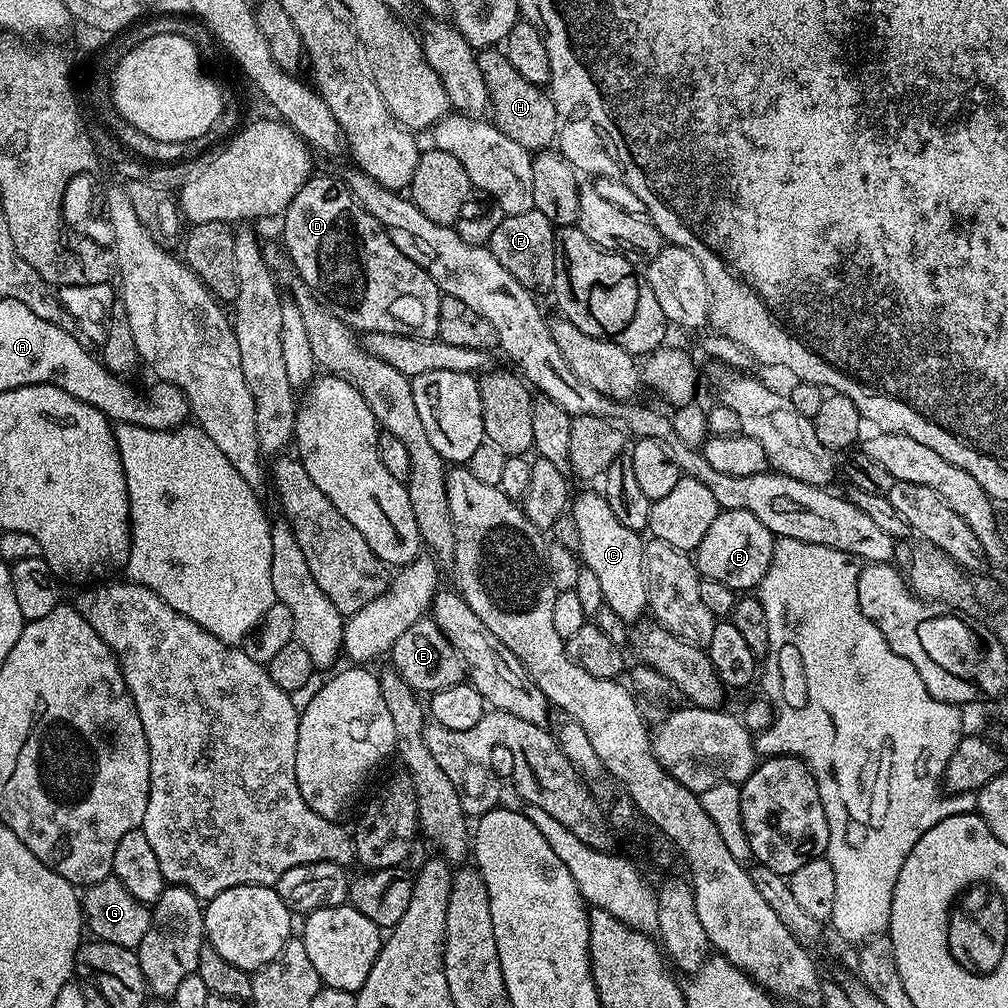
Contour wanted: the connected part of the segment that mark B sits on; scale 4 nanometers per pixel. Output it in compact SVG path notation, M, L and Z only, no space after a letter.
M722 510L695 550L696 571L703 579L722 582L733 590L755 589L762 582L766 570L770 570L776 542L777 537L766 530L754 514L746 510Z

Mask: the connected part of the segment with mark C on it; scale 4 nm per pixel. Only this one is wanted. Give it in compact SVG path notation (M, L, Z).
M599 491L575 493L570 504L572 524L576 527L576 540L580 543L578 556L583 567L594 570L602 585L602 598L607 608L618 618L635 622L648 608L648 591L644 577L644 545L641 533L622 526L610 510L610 502Z

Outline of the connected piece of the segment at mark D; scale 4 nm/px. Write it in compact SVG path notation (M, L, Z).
M314 174L294 194L294 202L282 214L284 220L284 244L288 247L288 252L292 255L292 260L296 263L296 272L304 279L305 289L311 290L327 307L331 308L349 328L366 332L389 332L390 334L402 334L403 336L420 336L424 340L431 340L438 333L438 310L440 309L440 297L442 295L440 287L432 281L428 269L413 258L397 241L388 237L388 229L383 228L376 219L368 212L364 211L363 206L354 198L354 194L345 186L335 175L320 176Z

